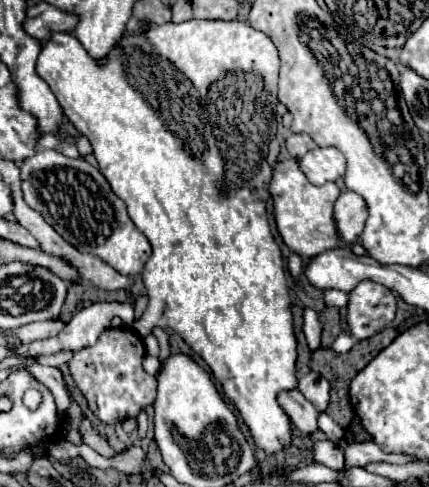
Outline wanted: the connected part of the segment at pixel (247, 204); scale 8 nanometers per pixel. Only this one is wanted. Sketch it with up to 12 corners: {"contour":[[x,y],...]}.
{"contour":[[148,24],[36,70],[152,244],[148,308],[292,444],[280,58]]}

